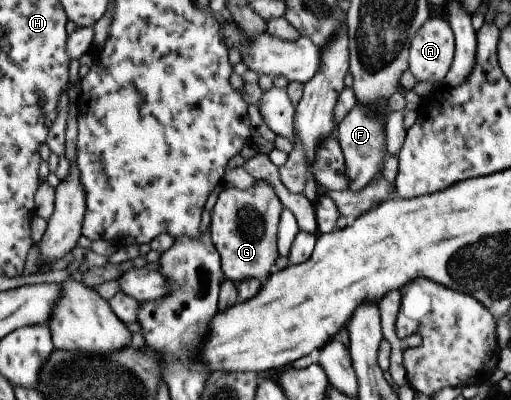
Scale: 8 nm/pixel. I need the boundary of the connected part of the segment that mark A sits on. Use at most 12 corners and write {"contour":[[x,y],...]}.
{"contour":[[429,17],[409,44],[416,80],[441,82],[454,55],[448,21]]}

